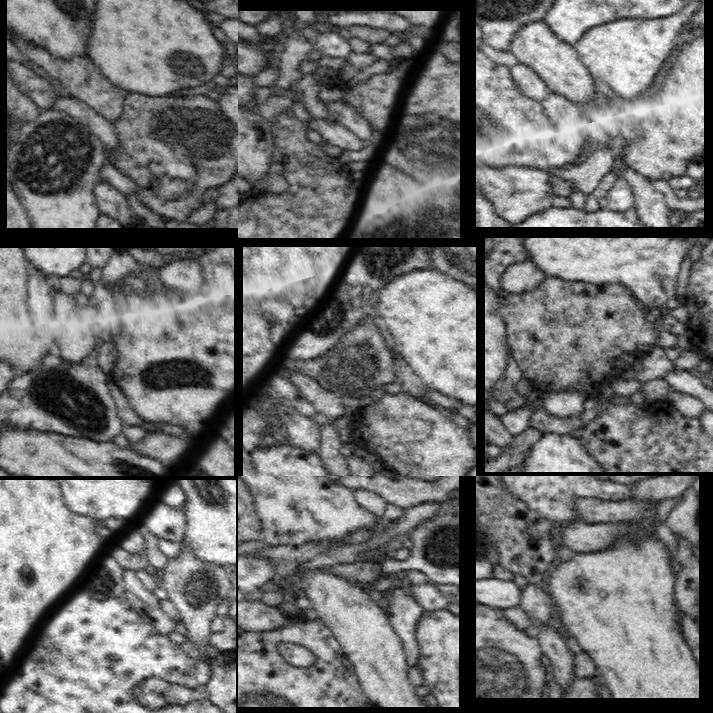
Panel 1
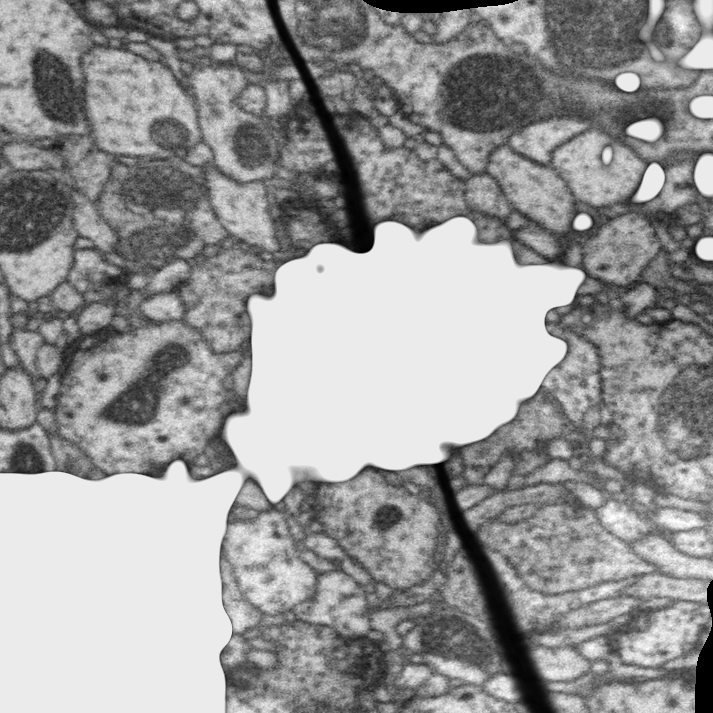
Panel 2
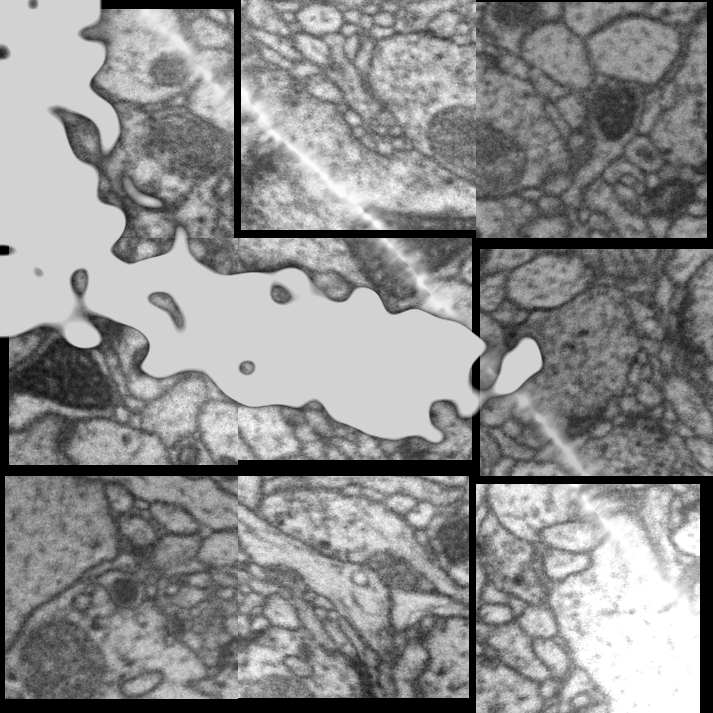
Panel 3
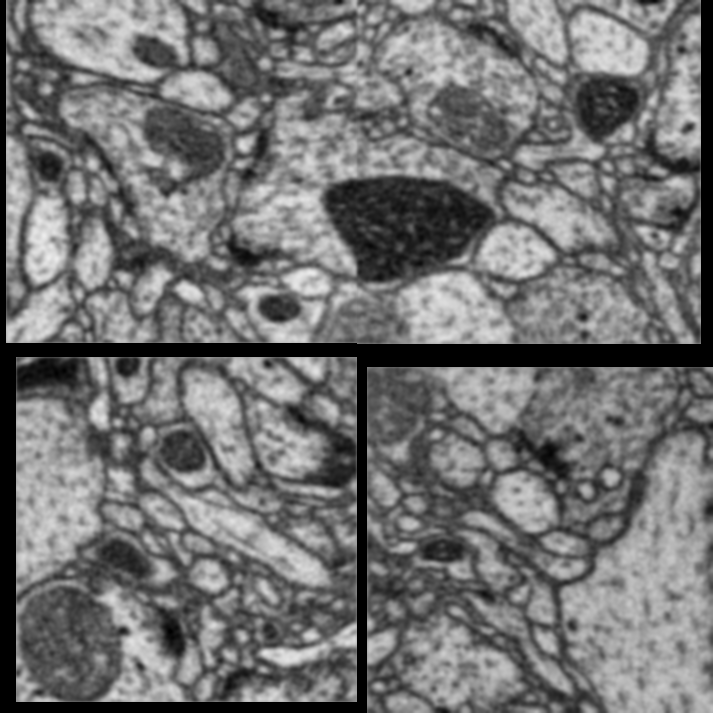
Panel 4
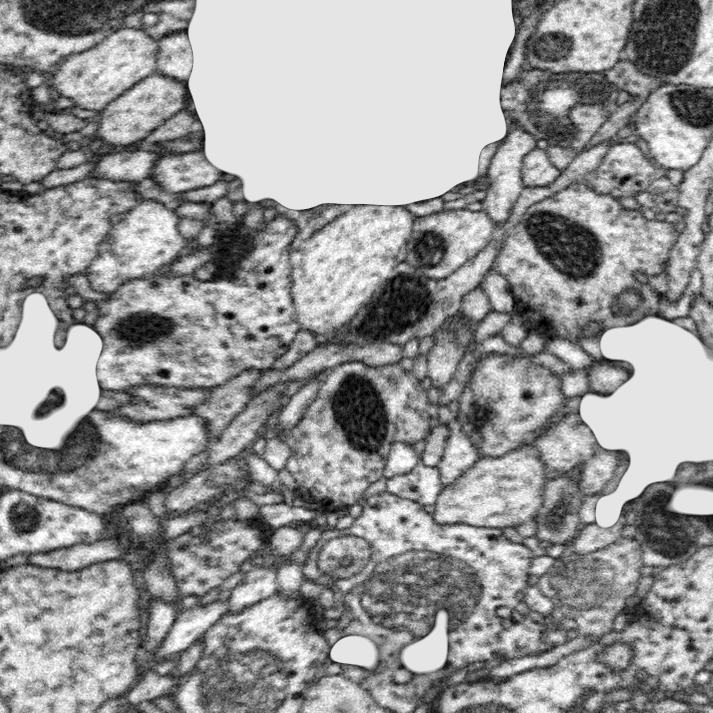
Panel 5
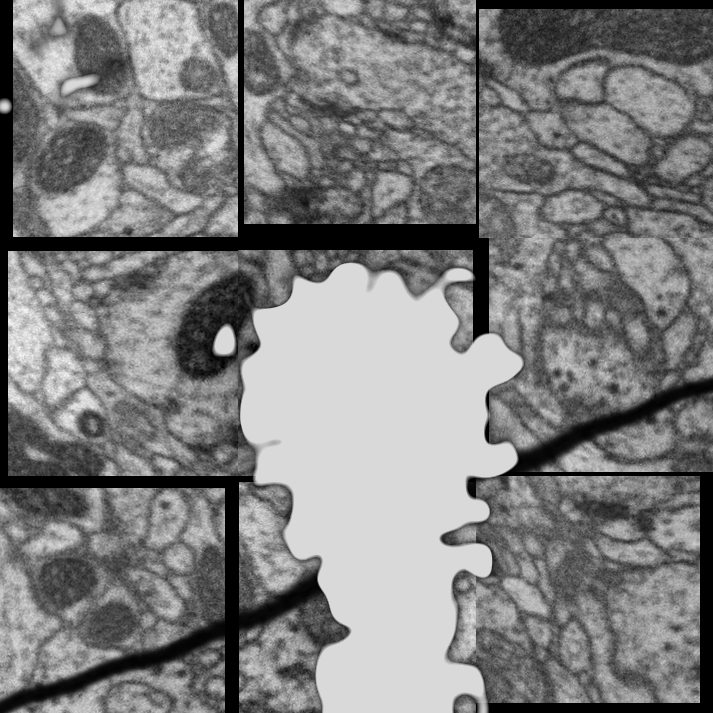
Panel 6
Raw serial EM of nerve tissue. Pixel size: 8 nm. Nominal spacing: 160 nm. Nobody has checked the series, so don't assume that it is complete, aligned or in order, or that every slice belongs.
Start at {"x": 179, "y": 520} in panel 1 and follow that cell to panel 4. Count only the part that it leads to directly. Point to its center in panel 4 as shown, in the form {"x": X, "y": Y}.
{"x": 164, "y": 515}

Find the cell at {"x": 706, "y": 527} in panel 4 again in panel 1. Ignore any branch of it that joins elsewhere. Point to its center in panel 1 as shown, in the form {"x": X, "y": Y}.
{"x": 620, "y": 605}

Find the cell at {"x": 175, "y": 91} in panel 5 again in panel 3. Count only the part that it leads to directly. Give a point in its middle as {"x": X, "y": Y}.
{"x": 561, "y": 56}

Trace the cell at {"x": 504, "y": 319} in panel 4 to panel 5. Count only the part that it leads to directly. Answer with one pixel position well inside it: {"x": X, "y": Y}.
{"x": 336, "y": 271}

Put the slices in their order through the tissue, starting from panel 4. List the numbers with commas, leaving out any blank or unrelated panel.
4, 3, 1, 2, 6, 5

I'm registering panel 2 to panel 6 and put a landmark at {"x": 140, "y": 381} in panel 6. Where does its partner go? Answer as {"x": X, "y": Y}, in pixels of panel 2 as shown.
{"x": 84, "y": 424}

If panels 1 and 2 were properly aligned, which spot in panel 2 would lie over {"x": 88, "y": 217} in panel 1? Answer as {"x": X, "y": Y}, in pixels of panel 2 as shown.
{"x": 49, "y": 280}

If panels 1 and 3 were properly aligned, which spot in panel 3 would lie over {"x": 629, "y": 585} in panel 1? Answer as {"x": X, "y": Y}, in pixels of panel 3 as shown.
{"x": 632, "y": 602}

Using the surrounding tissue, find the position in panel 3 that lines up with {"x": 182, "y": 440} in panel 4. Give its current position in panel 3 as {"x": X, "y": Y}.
{"x": 191, "y": 448}

